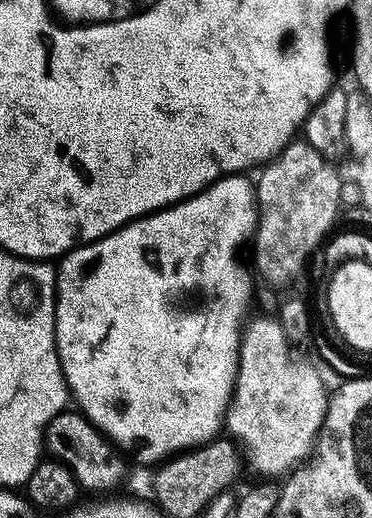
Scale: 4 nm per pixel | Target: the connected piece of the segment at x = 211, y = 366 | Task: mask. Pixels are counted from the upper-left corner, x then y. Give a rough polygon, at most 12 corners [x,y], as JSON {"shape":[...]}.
{"shape":[[214,180],[71,249],[74,407],[155,466],[235,395],[259,222]]}

